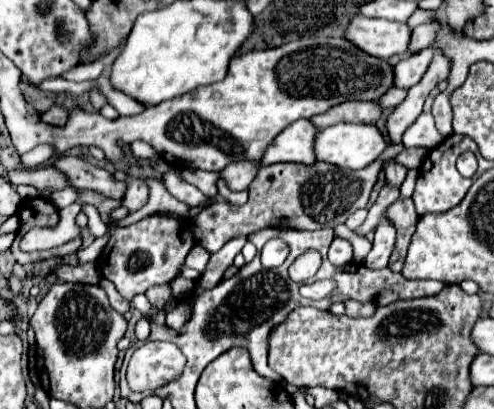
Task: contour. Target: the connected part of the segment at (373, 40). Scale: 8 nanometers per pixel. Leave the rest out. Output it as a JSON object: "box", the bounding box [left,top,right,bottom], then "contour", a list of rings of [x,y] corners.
{"box":[345,17,411,59],"contour":[[[353,17],[345,31],[345,39],[359,47],[363,53],[379,59],[389,59],[393,55],[407,53],[411,29],[405,23],[385,21],[385,19],[369,19],[369,17]]]}

